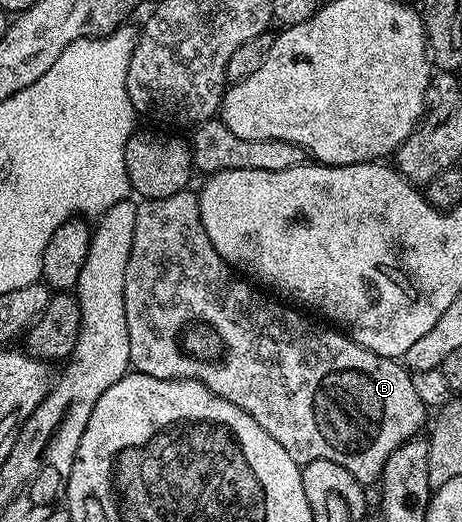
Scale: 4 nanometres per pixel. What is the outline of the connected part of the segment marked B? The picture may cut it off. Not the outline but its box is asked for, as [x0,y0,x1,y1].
[124,190,428,486]

